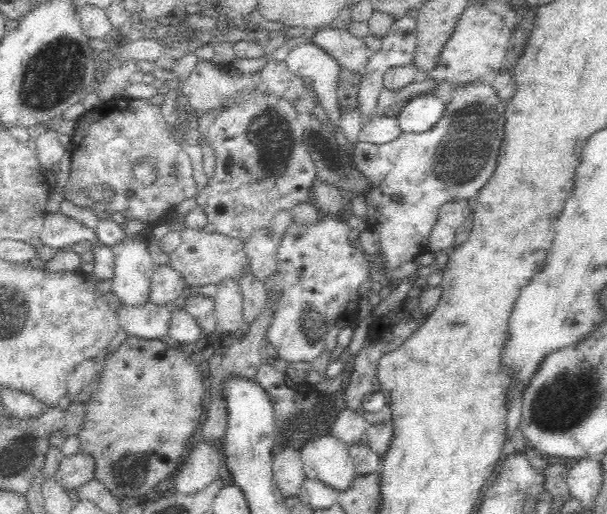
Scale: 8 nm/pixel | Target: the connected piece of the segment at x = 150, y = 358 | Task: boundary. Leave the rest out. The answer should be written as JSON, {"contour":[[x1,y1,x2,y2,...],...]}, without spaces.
{"contour":[[127,335,114,352,103,359,99,381,93,385,93,393,85,402,84,424,79,439,79,451,94,457,95,478,117,497,153,495,158,482,174,474,178,464,188,454,189,439,196,434,200,424,204,382,198,374,196,362,188,360,188,354,172,348,160,339,150,340]]}

